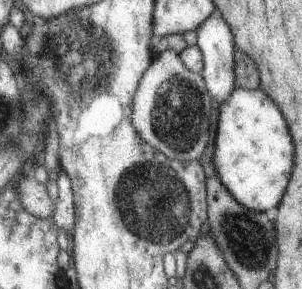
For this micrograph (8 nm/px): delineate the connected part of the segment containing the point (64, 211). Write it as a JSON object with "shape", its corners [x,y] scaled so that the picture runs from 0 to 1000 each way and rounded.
{"shape":[[[202,585],[185,640],[192,668],[169,754],[189,775],[195,799],[222,810],[228,799],[238,803],[242,782],[248,782],[252,727],[242,702],[235,623],[219,595]]]}

